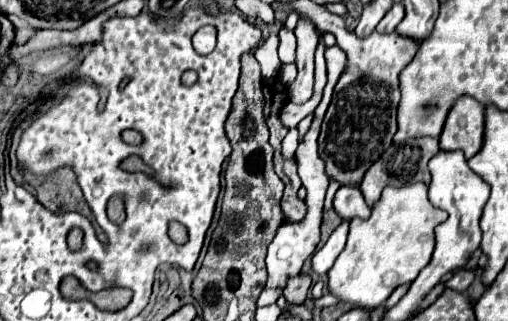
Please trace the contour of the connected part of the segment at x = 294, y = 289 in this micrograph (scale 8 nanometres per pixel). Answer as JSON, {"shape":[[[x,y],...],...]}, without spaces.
{"shape":[[[299,274],[299,276],[295,276],[295,278],[291,278],[291,280],[287,282],[287,286],[285,286],[285,290],[283,290],[283,296],[285,296],[287,302],[291,302],[291,304],[301,304],[301,302],[305,302],[305,298],[307,298],[309,286],[311,286],[311,278]]]}

